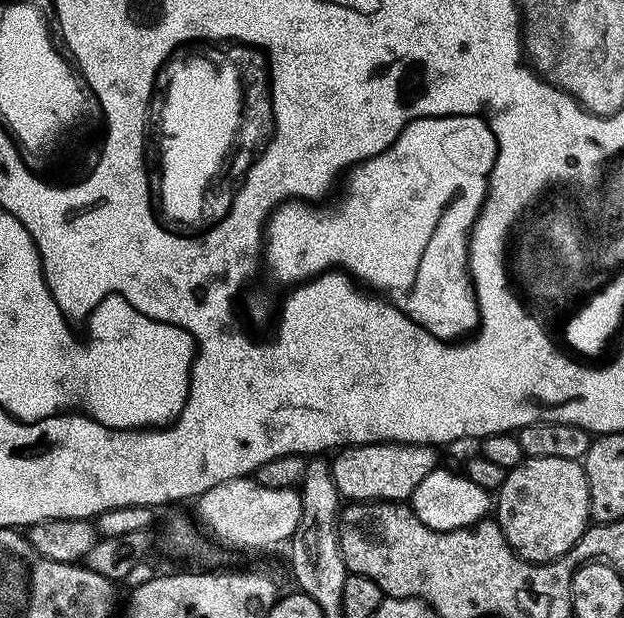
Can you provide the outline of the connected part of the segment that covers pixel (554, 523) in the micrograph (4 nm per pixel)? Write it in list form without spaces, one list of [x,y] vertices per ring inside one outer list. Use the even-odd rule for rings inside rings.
[[[559,457],[524,458],[521,466],[508,471],[505,482],[499,487],[497,499],[499,505],[494,505],[493,512],[499,527],[503,529],[509,546],[529,562],[544,564],[556,560],[558,556],[564,556],[579,541],[591,520],[589,482],[583,465],[578,460]]]

